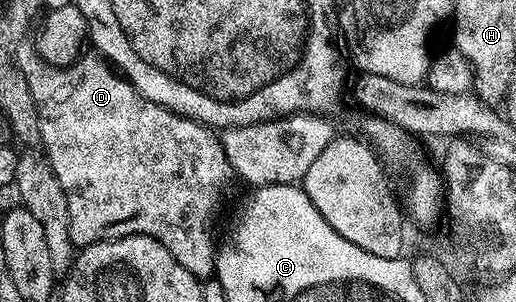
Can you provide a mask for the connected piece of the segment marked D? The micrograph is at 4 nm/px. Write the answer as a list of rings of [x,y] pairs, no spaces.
[[[17,48],[16,62],[22,75],[26,75],[26,83],[30,83],[30,95],[36,100],[42,152],[54,175],[58,175],[62,191],[66,191],[73,246],[143,233],[161,241],[166,251],[196,278],[211,278],[218,248],[217,242],[212,242],[212,216],[228,185],[228,177],[233,176],[219,136],[209,126],[146,99],[103,56],[84,55],[73,65],[59,69],[42,60],[35,48],[24,48]]]

